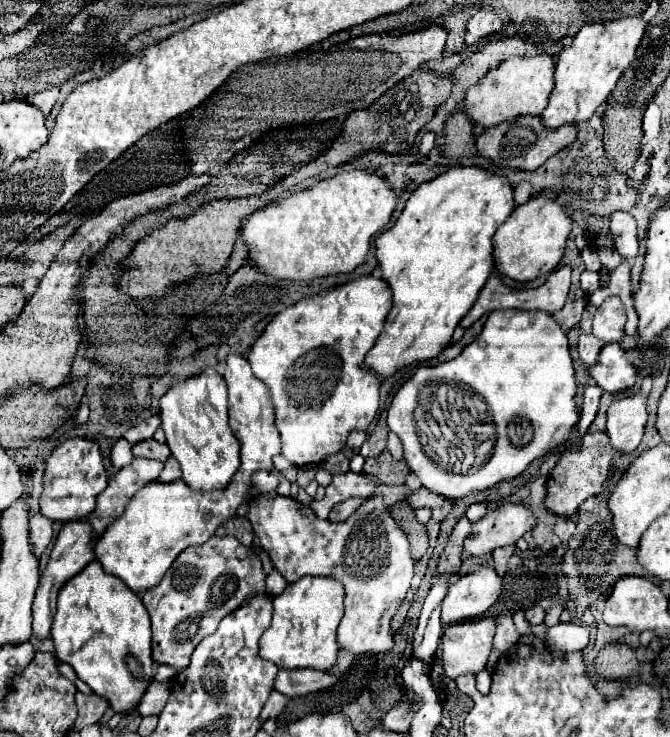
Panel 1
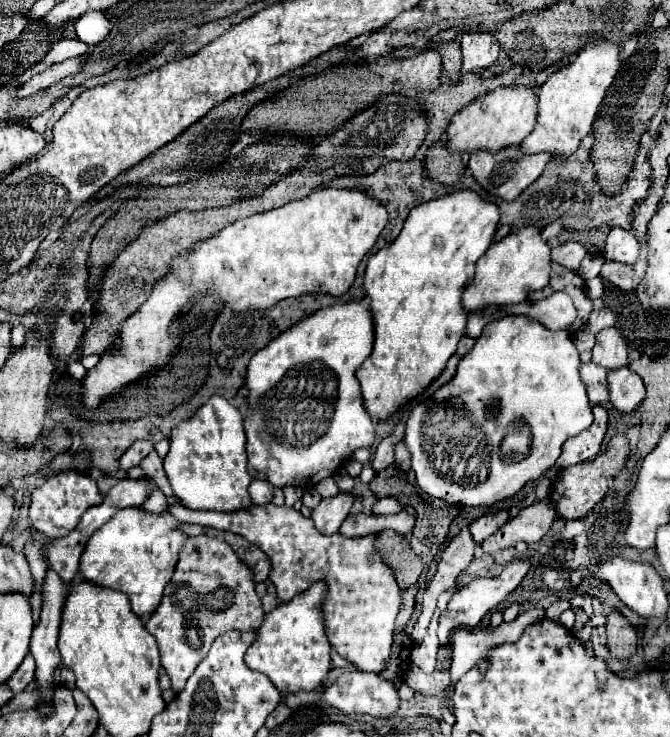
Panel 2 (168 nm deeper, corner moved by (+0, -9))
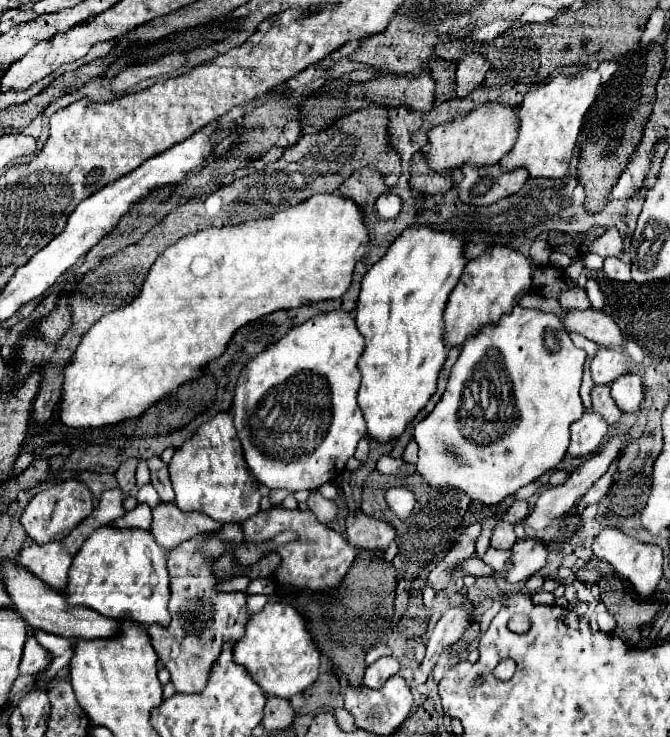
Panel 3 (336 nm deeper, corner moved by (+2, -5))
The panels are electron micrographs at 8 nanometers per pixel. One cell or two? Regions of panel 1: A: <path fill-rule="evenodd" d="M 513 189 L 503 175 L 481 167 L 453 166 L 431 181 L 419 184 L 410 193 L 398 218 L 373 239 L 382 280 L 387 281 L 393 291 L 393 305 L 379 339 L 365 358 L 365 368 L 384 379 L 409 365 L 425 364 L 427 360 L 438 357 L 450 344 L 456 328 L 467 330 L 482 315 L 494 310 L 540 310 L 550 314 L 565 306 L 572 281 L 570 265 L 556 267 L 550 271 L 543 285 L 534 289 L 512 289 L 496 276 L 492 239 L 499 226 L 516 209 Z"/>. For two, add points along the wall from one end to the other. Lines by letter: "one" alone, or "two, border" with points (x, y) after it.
A: two, border (495, 273), (484, 282), (472, 305), (460, 319), (458, 326)

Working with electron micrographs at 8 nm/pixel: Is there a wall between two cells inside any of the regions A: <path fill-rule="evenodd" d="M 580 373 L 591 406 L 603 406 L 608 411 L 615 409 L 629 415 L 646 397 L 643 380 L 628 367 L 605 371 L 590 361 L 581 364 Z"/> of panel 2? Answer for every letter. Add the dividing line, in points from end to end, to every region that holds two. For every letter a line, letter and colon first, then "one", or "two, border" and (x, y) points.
A: two, border (608, 371), (606, 376), (607, 391), (612, 408)

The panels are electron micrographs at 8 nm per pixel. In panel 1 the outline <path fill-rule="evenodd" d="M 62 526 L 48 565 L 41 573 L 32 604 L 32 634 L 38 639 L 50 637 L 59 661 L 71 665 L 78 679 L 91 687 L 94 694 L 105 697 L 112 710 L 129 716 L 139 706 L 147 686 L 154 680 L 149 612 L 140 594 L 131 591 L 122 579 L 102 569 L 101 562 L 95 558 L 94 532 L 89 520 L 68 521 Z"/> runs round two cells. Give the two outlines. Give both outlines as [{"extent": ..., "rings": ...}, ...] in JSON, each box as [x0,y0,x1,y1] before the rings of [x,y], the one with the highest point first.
[{"extent":[32,520,95,639],"rings":[[[77,520],[64,522],[63,528],[58,533],[51,557],[44,572],[41,573],[39,588],[37,588],[32,604],[32,634],[38,639],[50,637],[51,624],[56,612],[56,603],[59,590],[69,579],[80,573],[84,567],[95,560],[93,526],[89,520]]]},{"extent":[50,558,154,716],"rings":[[[97,558],[59,590],[50,638],[59,661],[71,665],[78,679],[91,687],[94,694],[105,697],[112,710],[127,716],[136,710],[147,686],[154,680],[150,615],[140,594],[131,591],[122,579],[103,570]]]}]

